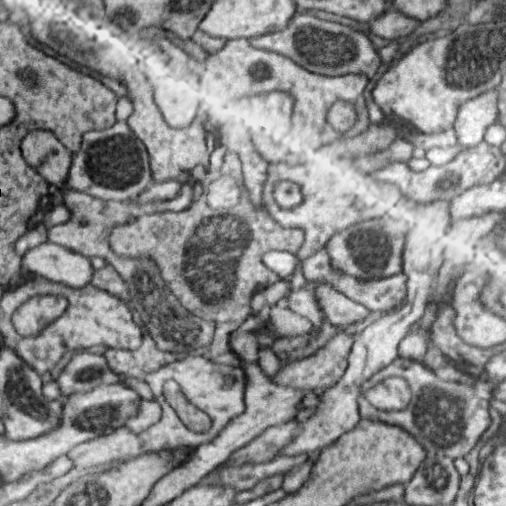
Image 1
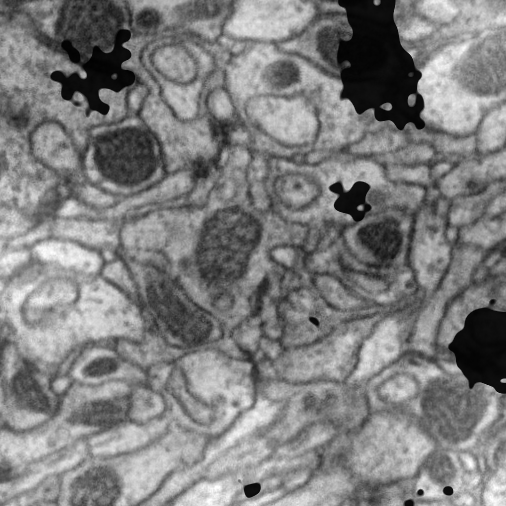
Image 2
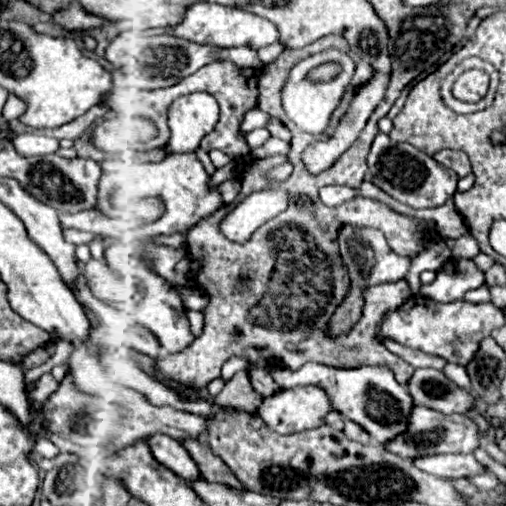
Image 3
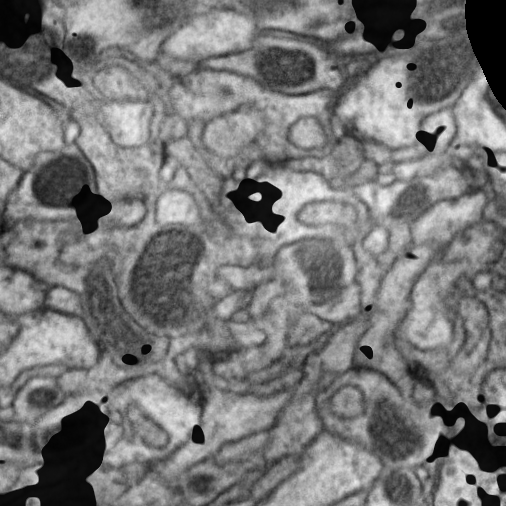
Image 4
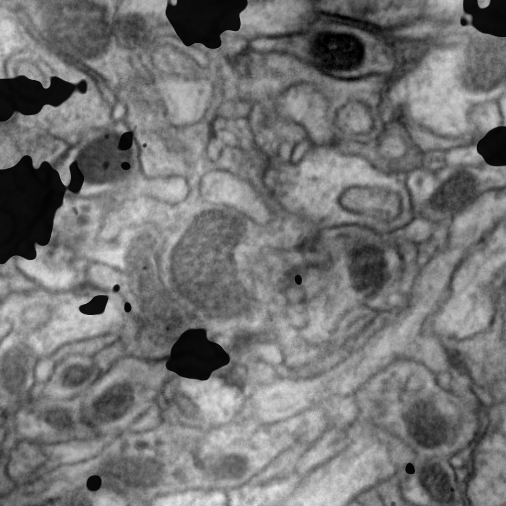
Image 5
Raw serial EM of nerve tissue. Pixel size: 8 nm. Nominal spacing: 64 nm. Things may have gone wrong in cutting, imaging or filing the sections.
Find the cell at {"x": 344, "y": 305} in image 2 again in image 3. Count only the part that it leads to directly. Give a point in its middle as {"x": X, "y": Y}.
{"x": 140, "y": 338}

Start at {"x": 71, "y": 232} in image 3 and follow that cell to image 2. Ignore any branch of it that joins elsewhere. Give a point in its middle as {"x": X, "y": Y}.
{"x": 467, "y": 209}

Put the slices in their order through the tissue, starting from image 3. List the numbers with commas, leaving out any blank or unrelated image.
3, 5, 4, 1, 2

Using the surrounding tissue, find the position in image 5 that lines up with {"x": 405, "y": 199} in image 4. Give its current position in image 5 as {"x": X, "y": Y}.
{"x": 449, "y": 188}

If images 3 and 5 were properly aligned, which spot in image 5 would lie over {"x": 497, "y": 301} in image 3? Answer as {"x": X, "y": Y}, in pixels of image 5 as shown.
{"x": 7, "y": 290}

